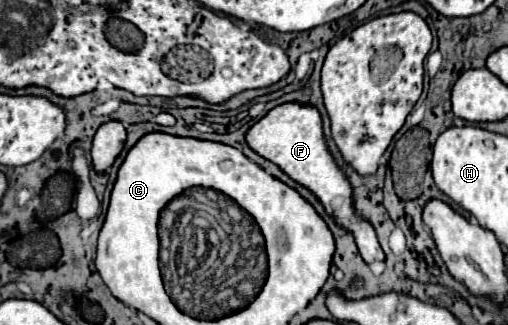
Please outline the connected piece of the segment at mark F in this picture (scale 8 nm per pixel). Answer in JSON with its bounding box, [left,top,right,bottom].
[245,103,385,263]

